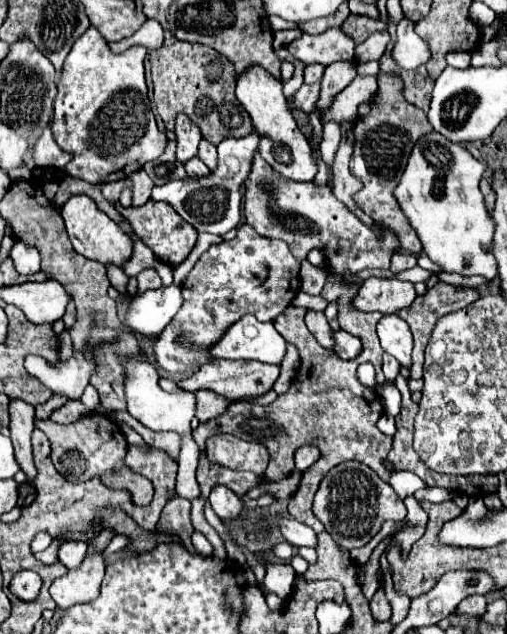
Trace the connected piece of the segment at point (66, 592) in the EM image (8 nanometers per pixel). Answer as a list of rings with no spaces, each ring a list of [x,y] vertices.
[[[101,554],[85,556],[83,564],[75,570],[69,570],[65,576],[57,578],[49,592],[59,610],[67,610],[85,600],[95,600],[99,586],[105,574],[105,562]]]

